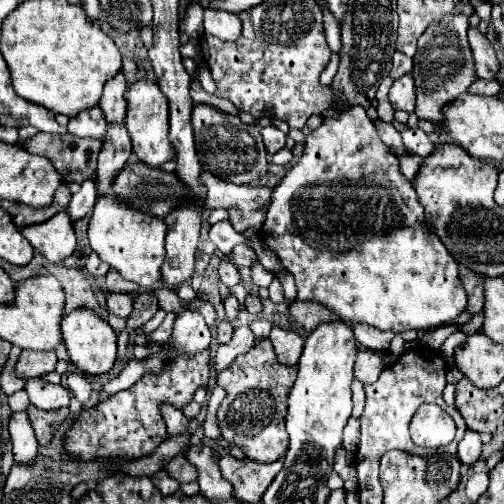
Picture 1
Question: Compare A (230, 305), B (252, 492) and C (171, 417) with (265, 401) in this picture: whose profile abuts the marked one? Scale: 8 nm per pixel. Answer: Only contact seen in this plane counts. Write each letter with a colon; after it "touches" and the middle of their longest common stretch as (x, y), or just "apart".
A: apart
B: touches (261, 462)
C: apart

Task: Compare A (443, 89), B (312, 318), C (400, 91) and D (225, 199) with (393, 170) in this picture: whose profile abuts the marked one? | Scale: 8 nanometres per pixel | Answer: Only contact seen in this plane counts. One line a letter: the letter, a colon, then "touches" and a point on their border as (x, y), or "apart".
A: apart
B: touches (322, 304)
C: apart
D: touches (270, 199)

